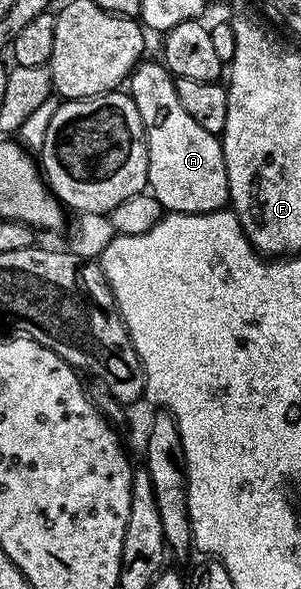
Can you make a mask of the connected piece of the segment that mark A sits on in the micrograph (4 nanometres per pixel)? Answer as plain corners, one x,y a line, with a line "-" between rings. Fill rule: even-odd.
143,60
128,79
128,93
140,112
148,148
149,193
172,214
207,214
229,203
228,172
219,135
200,128
176,96
174,78
161,61

